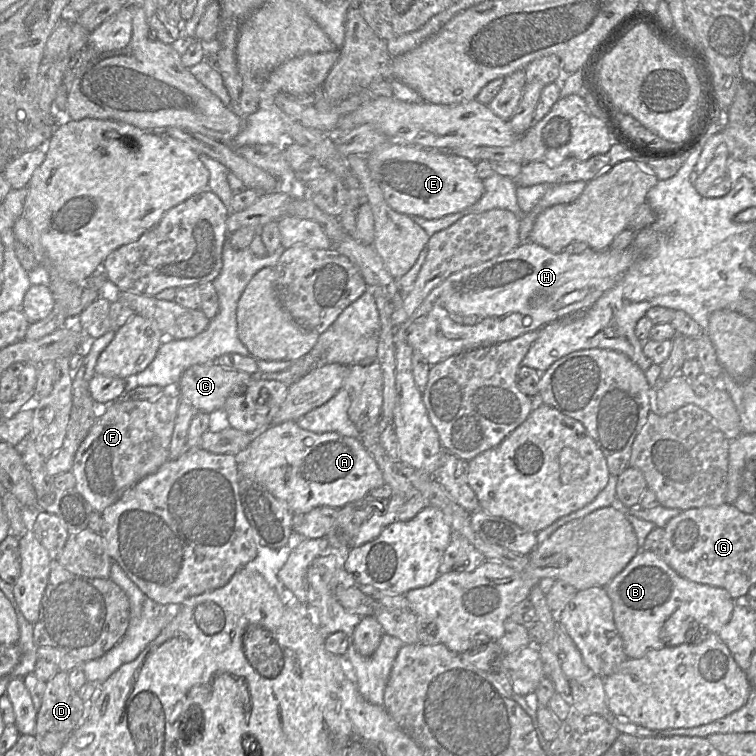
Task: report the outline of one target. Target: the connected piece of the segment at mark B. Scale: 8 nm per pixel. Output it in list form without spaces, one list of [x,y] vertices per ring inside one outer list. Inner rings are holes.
[[[640,550],[628,565],[605,587],[612,602],[614,622],[627,658],[641,658],[650,650],[691,644],[696,627],[718,633],[732,615],[736,600],[723,588],[690,581],[676,573],[655,551]]]

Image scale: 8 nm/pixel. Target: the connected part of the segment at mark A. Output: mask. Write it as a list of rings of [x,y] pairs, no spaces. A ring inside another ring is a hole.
[[[296,421],[270,425],[256,433],[249,455],[239,467],[241,476],[264,486],[293,513],[306,513],[320,506],[341,508],[385,483],[360,439],[336,432],[315,433],[302,429]]]

